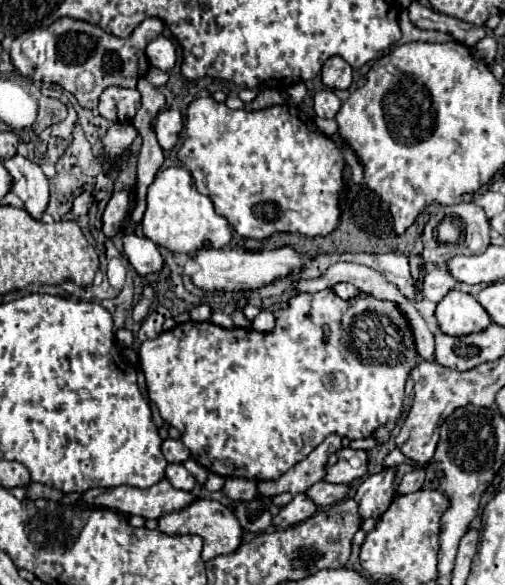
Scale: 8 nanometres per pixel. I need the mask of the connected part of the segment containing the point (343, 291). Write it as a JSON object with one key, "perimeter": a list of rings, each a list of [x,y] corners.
{"perimeter":[[[346,282],[336,284],[336,286],[334,286],[334,292],[336,292],[342,300],[352,300],[352,298],[356,298],[356,296],[362,294],[358,288],[354,288],[352,284],[346,284]]]}

